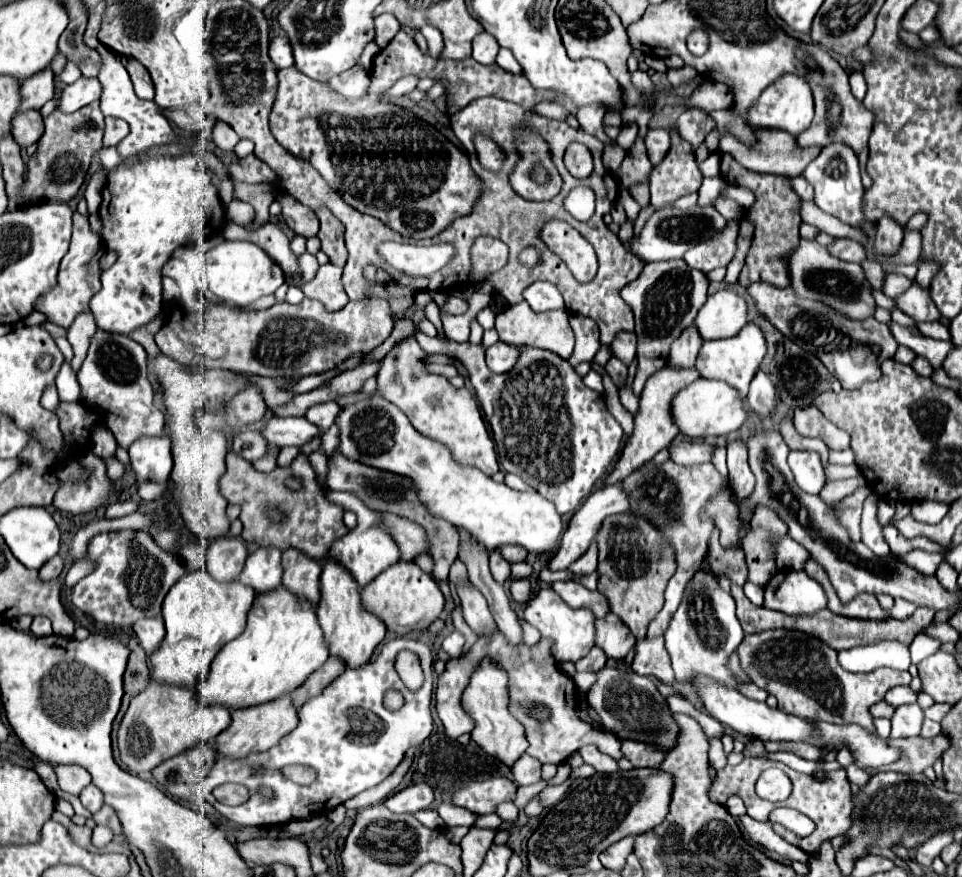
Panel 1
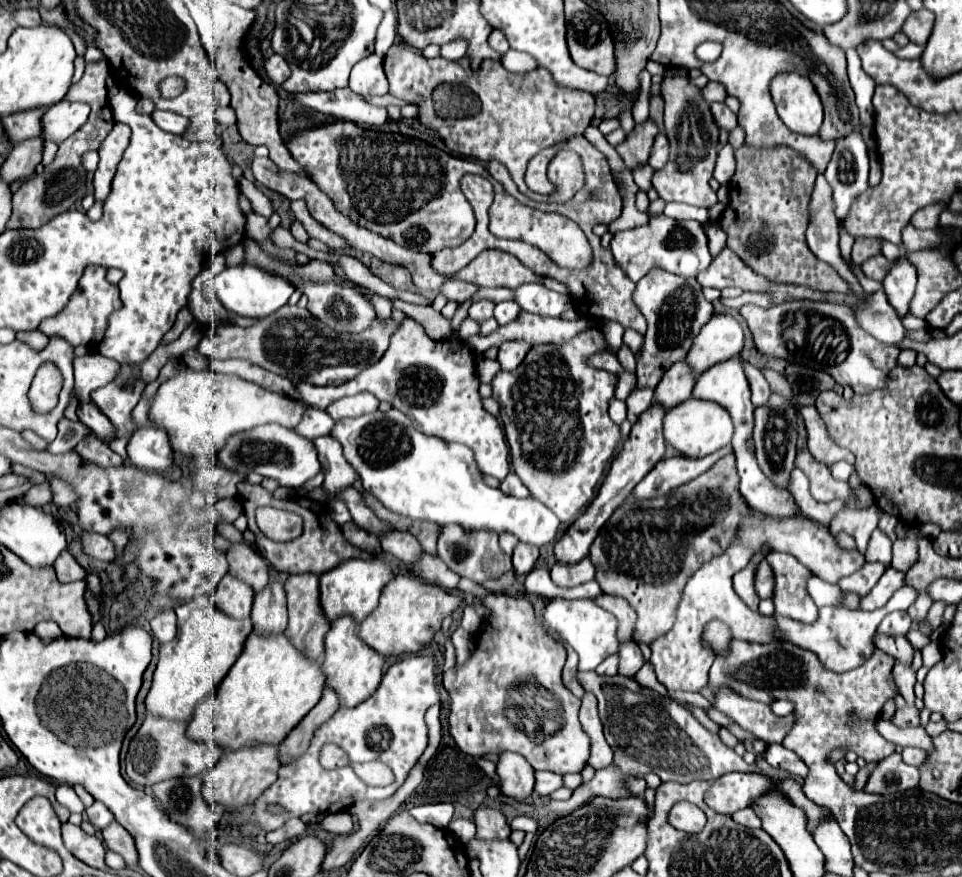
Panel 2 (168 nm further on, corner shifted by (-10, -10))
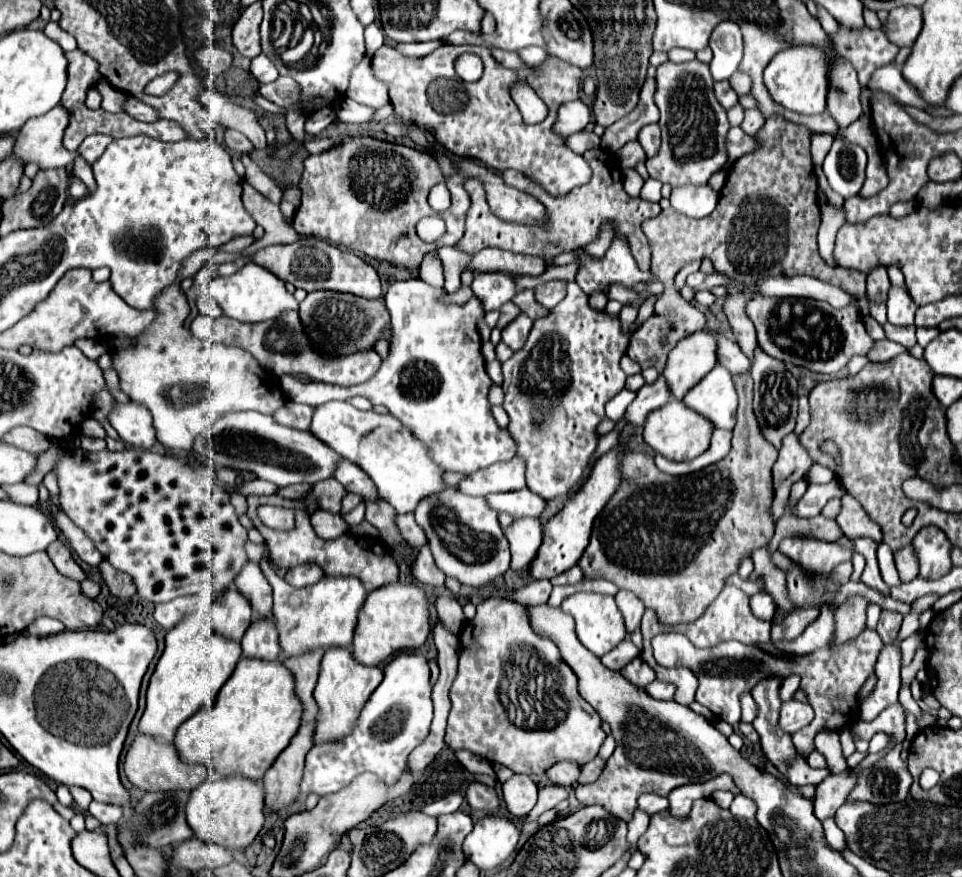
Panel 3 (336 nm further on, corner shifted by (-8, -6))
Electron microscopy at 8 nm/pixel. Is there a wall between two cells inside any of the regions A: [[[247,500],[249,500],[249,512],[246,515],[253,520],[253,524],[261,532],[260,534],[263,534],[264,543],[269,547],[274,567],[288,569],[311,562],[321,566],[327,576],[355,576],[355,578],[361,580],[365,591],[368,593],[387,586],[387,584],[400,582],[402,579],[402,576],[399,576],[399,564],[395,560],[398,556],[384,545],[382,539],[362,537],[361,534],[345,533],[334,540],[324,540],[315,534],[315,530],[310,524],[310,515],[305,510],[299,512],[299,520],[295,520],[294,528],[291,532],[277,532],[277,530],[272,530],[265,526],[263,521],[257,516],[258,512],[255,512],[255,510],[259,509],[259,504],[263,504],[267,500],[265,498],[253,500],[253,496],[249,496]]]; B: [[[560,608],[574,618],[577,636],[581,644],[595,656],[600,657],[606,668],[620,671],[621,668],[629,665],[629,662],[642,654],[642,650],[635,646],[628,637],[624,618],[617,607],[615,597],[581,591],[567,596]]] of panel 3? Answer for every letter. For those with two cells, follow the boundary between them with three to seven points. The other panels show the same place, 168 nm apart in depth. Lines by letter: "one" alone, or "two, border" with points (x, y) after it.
A: one
B: two, border (627, 637), (613, 647), (600, 657)

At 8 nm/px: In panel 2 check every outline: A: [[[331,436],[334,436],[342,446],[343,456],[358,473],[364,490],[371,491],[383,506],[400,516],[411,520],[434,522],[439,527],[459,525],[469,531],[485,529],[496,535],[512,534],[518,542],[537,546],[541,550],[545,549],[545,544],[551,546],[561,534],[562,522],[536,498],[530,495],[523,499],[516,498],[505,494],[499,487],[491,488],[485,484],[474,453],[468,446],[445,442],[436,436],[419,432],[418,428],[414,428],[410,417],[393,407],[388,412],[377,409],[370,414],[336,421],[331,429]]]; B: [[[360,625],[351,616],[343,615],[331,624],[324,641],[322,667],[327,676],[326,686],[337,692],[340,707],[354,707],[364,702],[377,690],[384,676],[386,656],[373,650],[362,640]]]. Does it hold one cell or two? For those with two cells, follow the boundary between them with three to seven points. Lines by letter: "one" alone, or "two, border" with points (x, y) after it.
A: one
B: one

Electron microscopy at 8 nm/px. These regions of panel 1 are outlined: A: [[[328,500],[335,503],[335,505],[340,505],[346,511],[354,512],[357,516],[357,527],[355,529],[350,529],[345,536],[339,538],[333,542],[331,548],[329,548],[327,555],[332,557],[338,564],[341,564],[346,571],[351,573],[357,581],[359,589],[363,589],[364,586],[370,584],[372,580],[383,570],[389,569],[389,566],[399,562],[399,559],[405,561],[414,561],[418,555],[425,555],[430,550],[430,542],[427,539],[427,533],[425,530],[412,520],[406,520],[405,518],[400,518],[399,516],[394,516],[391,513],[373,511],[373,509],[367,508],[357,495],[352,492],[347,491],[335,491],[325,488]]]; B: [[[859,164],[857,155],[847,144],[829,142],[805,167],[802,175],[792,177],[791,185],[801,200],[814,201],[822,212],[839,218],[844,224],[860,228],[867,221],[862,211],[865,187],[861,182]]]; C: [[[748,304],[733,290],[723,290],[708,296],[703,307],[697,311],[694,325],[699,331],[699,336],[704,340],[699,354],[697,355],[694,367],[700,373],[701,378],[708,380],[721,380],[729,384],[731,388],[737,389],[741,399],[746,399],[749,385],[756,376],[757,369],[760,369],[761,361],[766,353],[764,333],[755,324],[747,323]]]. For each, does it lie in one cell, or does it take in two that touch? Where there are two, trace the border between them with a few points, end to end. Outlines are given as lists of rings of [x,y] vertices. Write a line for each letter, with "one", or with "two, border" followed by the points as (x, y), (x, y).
A: two, border (380, 513), (382, 522), (399, 549), (400, 558)
B: two, border (802, 174), (812, 185), (814, 200)
C: two, border (747, 323), (731, 337), (704, 341)

